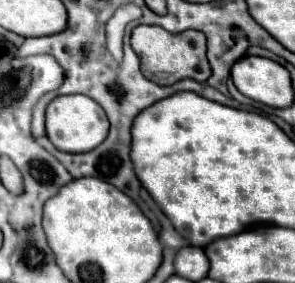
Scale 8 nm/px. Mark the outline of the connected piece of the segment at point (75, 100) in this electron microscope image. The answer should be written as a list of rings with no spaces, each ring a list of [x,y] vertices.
[[[64,95],[56,97],[46,109],[46,135],[48,139],[66,153],[86,153],[96,149],[108,135],[108,117],[104,109],[86,95]]]

